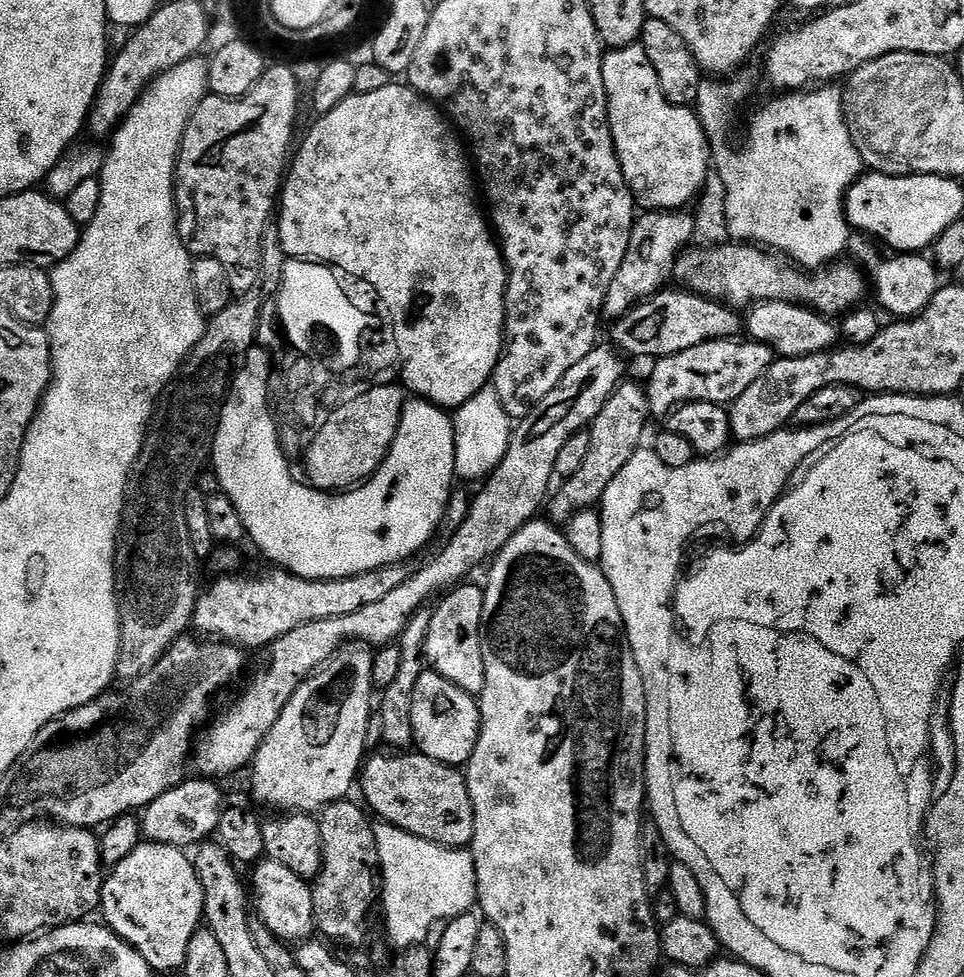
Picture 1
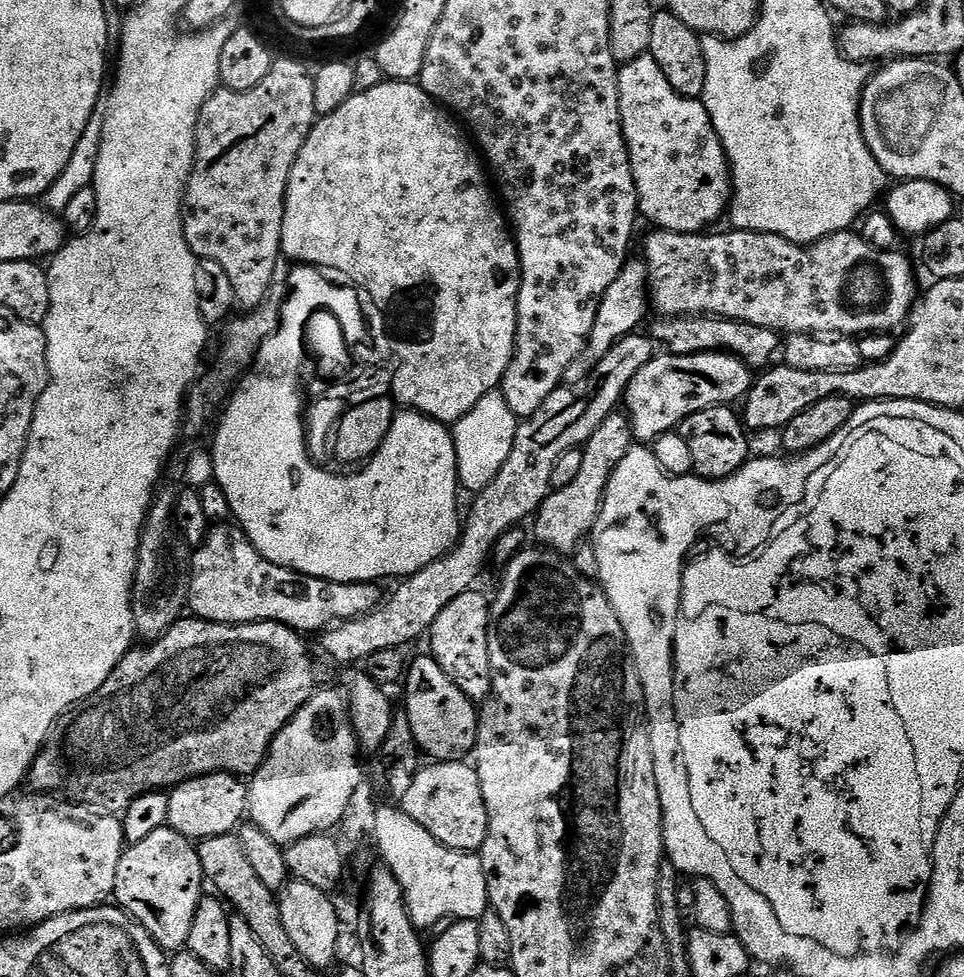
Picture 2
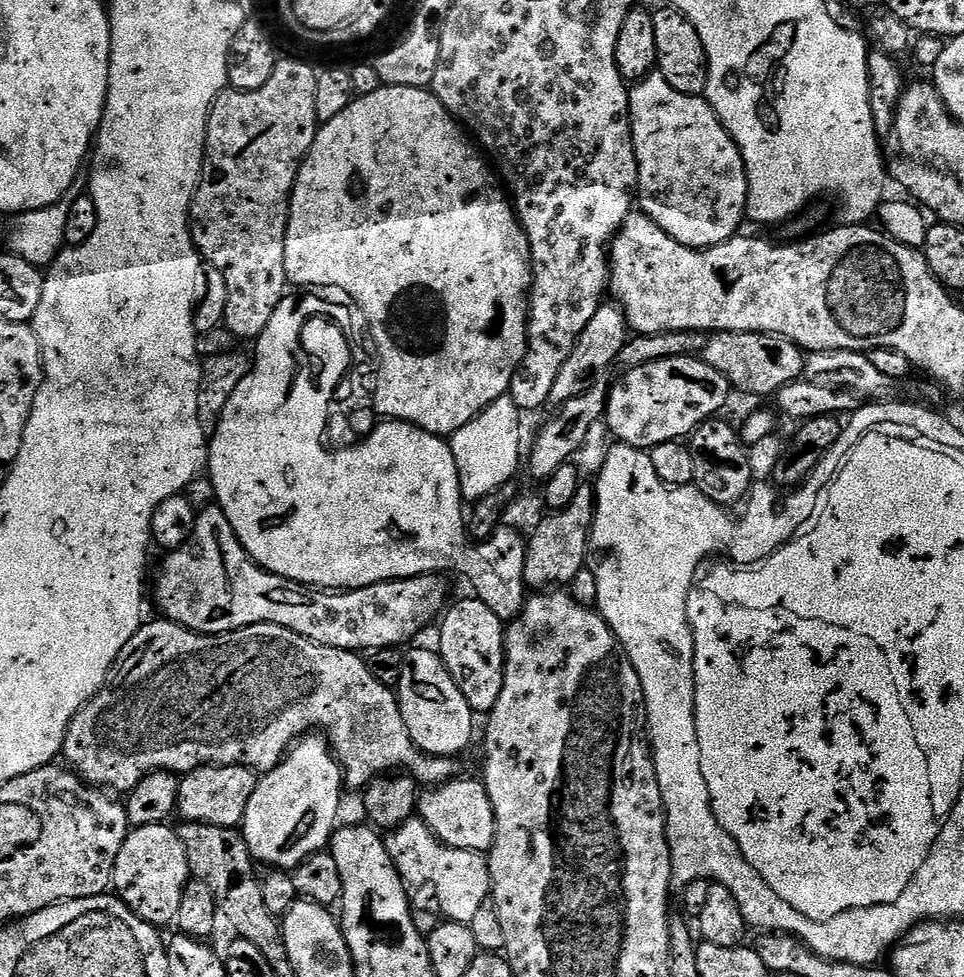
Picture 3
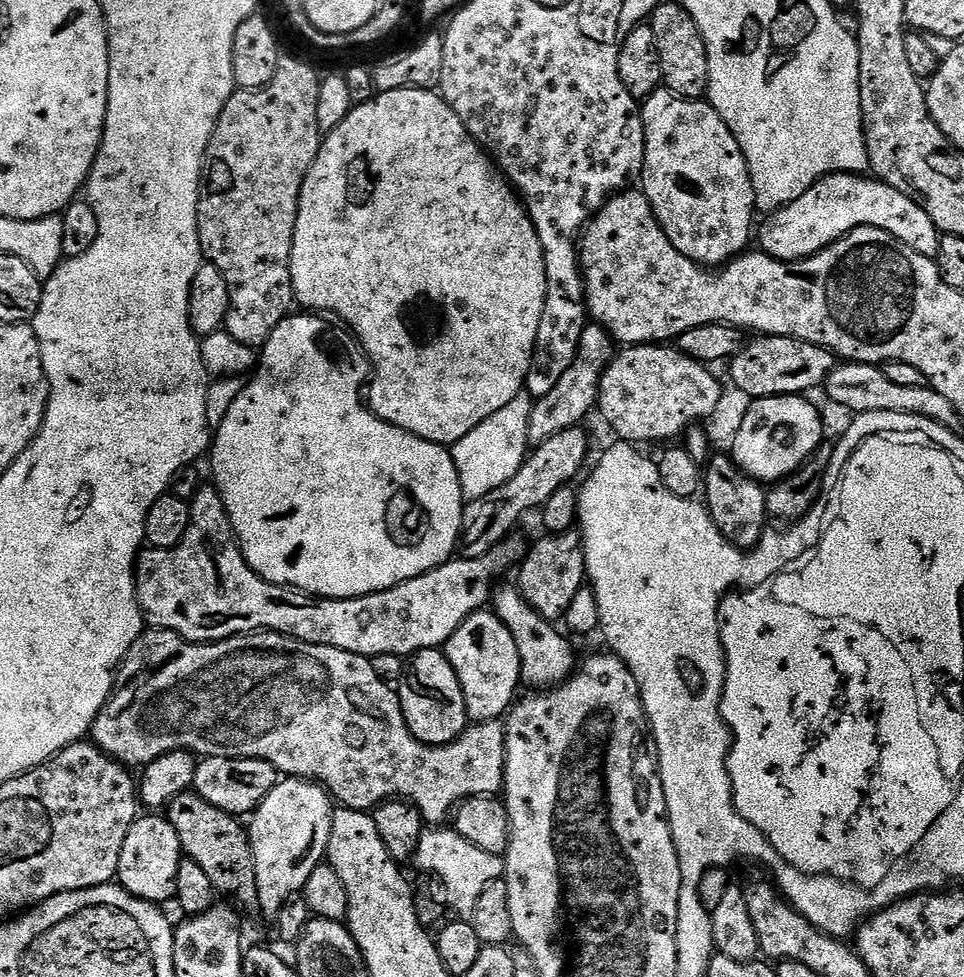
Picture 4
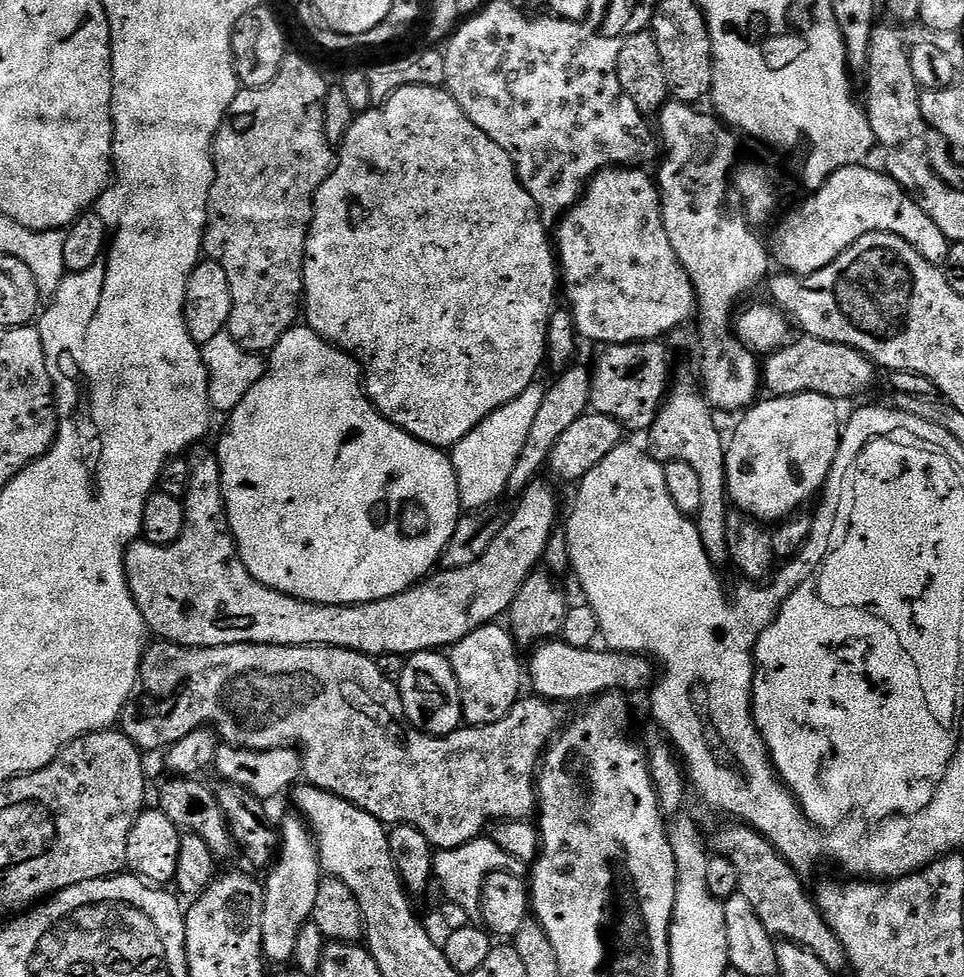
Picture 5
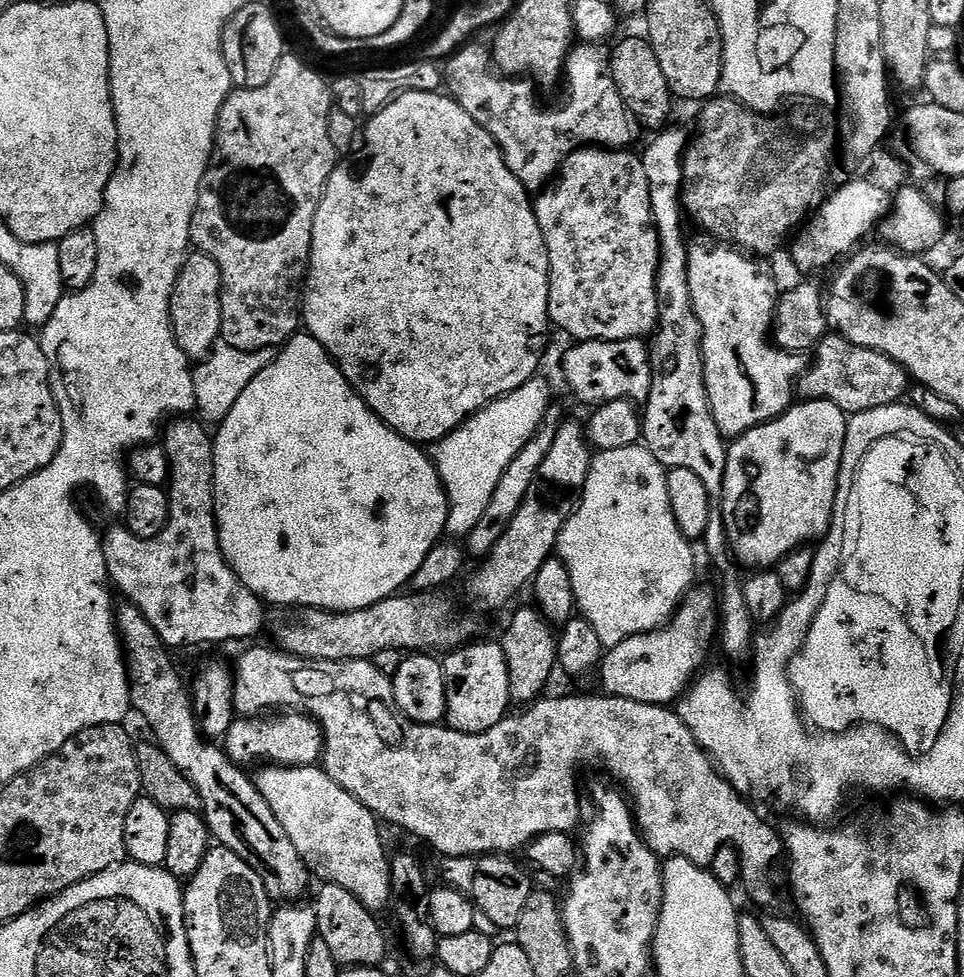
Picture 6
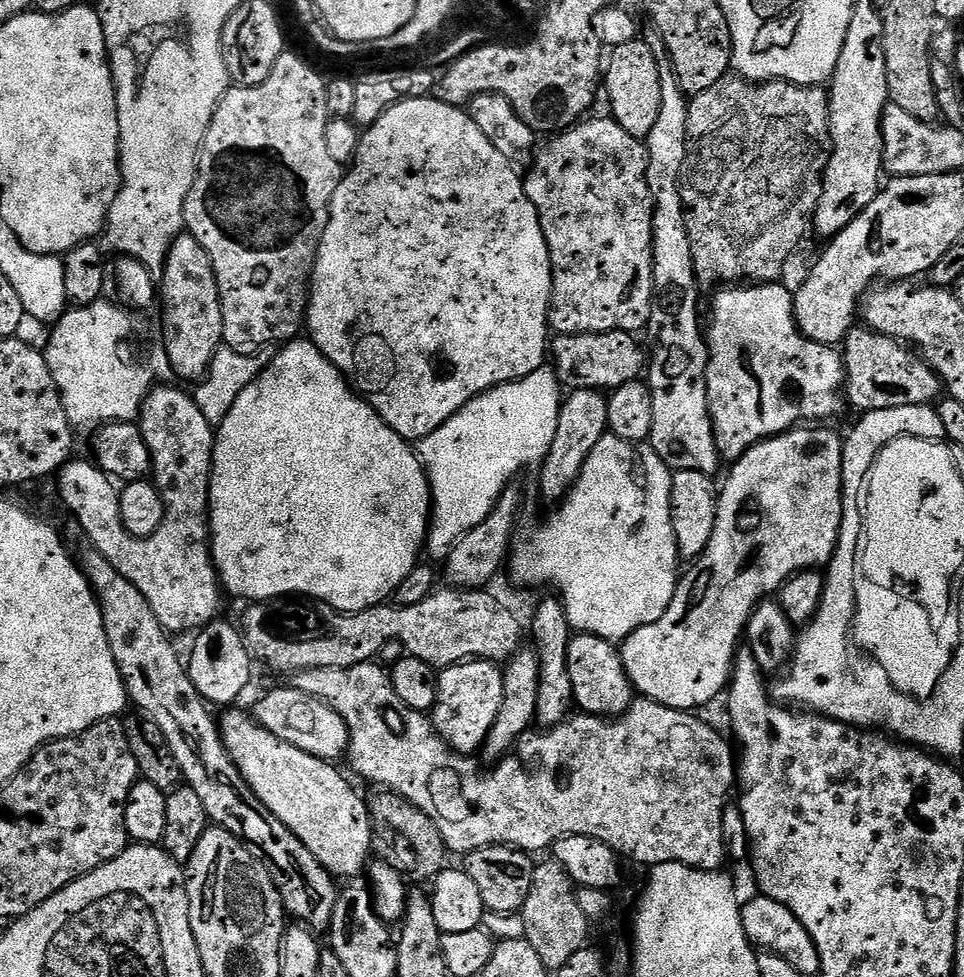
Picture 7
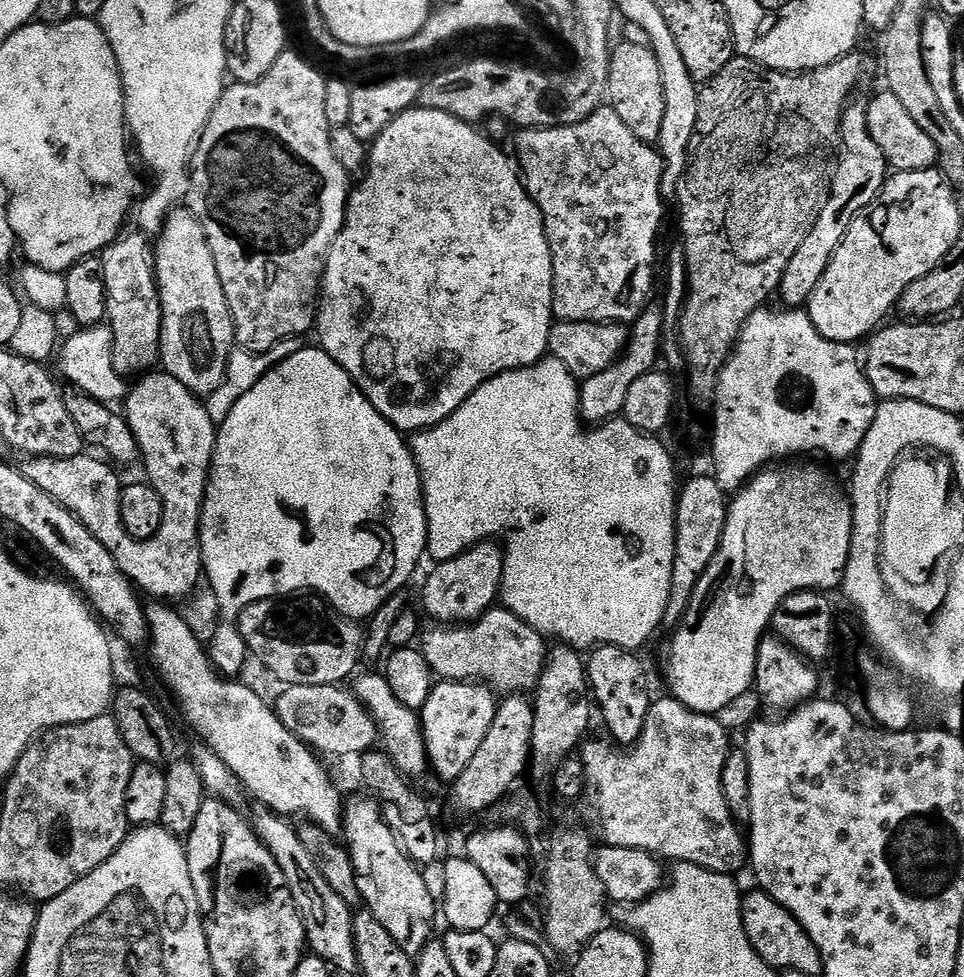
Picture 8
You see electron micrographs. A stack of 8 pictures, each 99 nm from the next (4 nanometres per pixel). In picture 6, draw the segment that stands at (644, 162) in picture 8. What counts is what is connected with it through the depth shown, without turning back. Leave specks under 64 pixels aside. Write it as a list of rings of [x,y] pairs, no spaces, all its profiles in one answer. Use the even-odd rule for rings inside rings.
[[[589,146],[580,148],[560,167],[558,175],[535,197],[534,207],[538,226],[542,230],[542,238],[546,242],[546,250],[550,258],[550,274],[548,275],[548,319],[556,324],[573,341],[582,340],[639,340],[647,337],[656,327],[658,310],[658,294],[656,293],[656,271],[660,265],[660,243],[656,233],[656,223],[652,220],[650,208],[650,186],[646,182],[644,161],[632,150],[619,148],[602,148]]]

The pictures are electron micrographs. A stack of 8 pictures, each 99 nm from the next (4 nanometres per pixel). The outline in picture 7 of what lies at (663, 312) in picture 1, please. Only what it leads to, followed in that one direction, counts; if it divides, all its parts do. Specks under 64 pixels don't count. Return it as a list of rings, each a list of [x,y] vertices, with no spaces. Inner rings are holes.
[[[853,326],[842,341],[842,355],[846,400],[851,407],[853,404],[857,408],[857,413],[894,410],[898,406],[928,406],[941,399],[940,377],[923,355],[903,340],[895,340],[881,332],[873,332],[867,326]]]

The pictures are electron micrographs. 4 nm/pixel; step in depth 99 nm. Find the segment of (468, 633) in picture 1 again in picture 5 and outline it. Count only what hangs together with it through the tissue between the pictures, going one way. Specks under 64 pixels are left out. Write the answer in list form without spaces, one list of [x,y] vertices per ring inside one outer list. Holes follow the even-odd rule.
[[[493,622],[466,634],[466,638],[453,644],[450,649],[452,664],[450,671],[458,682],[458,690],[462,698],[463,723],[477,728],[498,722],[510,714],[510,710],[521,699],[520,672],[522,676],[522,660],[518,645],[512,633],[503,623]]]

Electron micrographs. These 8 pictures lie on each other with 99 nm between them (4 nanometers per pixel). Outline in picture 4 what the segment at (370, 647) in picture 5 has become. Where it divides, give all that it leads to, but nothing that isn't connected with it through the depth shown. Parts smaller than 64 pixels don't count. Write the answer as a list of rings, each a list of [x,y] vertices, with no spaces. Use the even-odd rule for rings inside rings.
[[[200,487],[190,503],[190,530],[186,530],[186,538],[182,538],[178,546],[144,550],[136,557],[136,600],[151,627],[165,628],[176,632],[183,640],[193,642],[225,640],[231,636],[245,636],[247,632],[281,632],[283,636],[292,636],[307,644],[334,646],[338,650],[369,658],[378,654],[412,658],[427,653],[424,652],[427,648],[443,649],[454,630],[458,630],[458,626],[462,626],[470,614],[481,611],[491,601],[498,581],[504,578],[499,576],[506,575],[511,568],[513,571],[529,550],[523,538],[513,534],[494,546],[494,550],[478,558],[453,558],[393,588],[349,600],[330,600],[322,596],[309,596],[298,588],[285,588],[283,584],[271,584],[262,579],[246,562],[216,487]]]

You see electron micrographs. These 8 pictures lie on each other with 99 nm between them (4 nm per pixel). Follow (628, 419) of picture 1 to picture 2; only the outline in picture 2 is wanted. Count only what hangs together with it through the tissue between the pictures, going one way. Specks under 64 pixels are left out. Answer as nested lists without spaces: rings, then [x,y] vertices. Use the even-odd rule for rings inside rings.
[[[617,410],[590,434],[590,438],[582,445],[582,467],[570,486],[553,488],[542,502],[534,517],[536,523],[537,545],[561,554],[575,553],[576,549],[589,539],[596,527],[596,520],[602,510],[602,502],[606,494],[606,486],[618,470],[618,462],[626,458],[626,454],[634,447],[632,424],[623,411]]]

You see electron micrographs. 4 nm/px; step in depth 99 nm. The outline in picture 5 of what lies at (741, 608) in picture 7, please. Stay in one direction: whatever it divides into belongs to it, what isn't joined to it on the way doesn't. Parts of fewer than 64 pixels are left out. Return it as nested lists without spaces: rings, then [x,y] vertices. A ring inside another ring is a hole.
[[[803,392],[801,396],[772,396],[767,399],[753,404],[737,419],[741,420],[732,432],[732,440],[730,436],[727,441],[724,465],[731,503],[755,520],[779,522],[801,511],[821,495],[840,449],[842,416],[840,420],[837,401],[822,394]],[[553,638],[536,645],[531,653],[532,661],[527,661],[526,672],[532,675],[531,691],[540,699],[549,702],[560,700],[584,700],[603,696],[606,692],[623,690],[640,692],[652,680],[654,664],[649,657],[637,656],[627,652],[603,650],[595,652],[595,647],[579,648],[570,646],[564,639]]]

